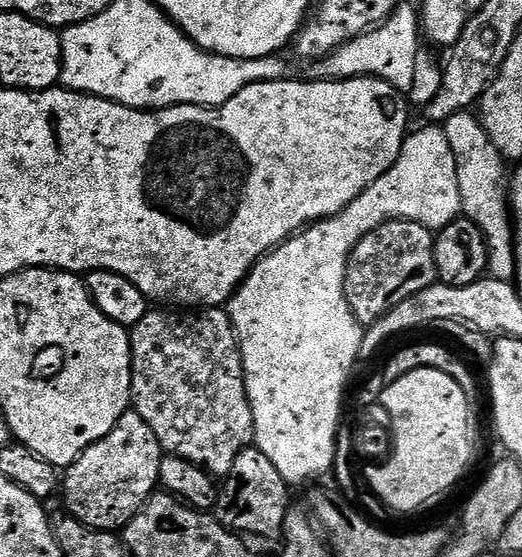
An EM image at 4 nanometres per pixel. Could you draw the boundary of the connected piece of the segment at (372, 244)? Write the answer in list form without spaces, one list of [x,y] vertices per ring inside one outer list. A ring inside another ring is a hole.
[[[387,219],[356,245],[346,266],[344,297],[359,323],[374,323],[400,305],[400,301],[408,301],[412,293],[420,293],[420,289],[428,289],[428,285],[436,282],[434,237],[435,232],[419,223]]]

